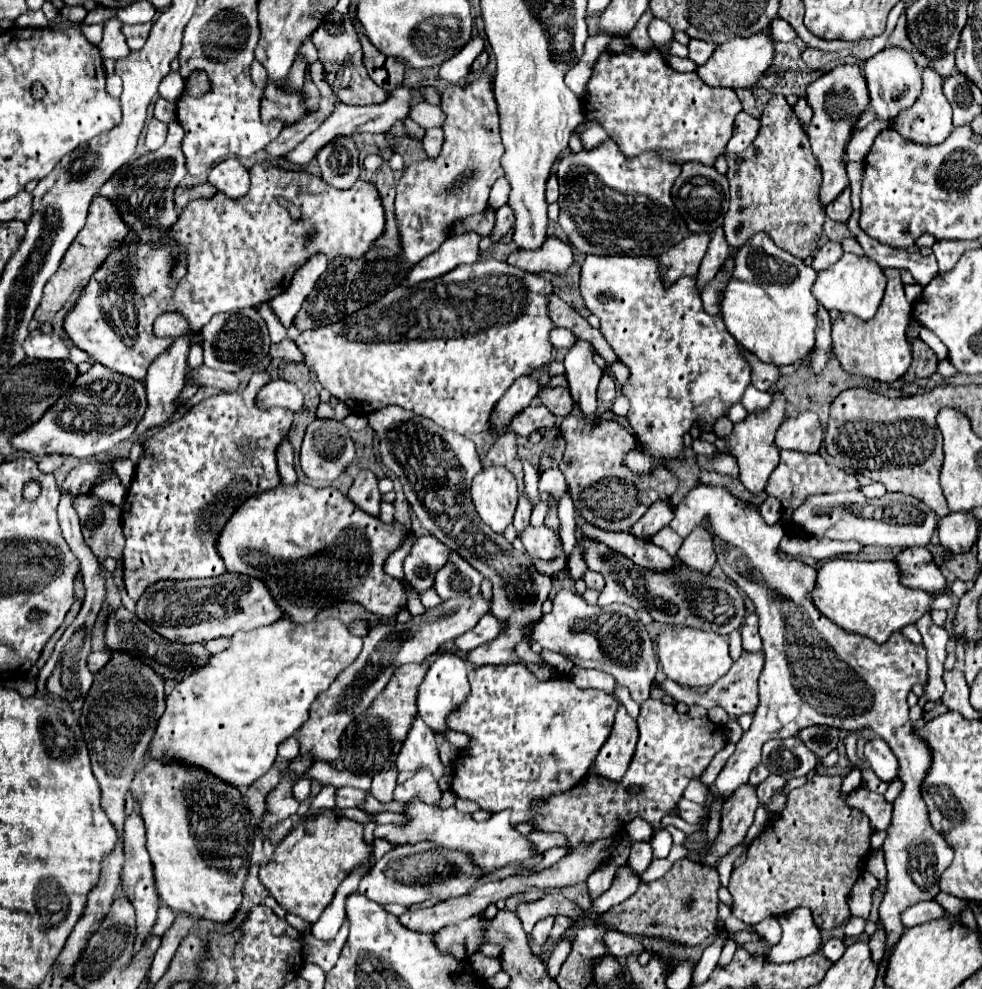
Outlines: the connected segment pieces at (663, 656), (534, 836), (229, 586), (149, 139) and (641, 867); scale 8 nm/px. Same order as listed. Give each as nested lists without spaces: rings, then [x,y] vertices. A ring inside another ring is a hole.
[[[668,626],[658,636],[658,660],[664,668],[664,674],[678,682],[680,686],[712,686],[720,680],[732,666],[732,658],[728,654],[728,642],[724,636],[684,626]]]
[[[530,832],[528,840],[536,846],[536,850],[550,850],[550,848],[568,848],[568,840],[564,834],[548,834],[548,832]]]
[[[226,572],[204,580],[160,580],[142,592],[136,616],[170,642],[194,644],[272,624],[282,618],[282,612],[262,580]]]
[[[152,118],[146,130],[146,146],[148,150],[158,150],[164,144],[164,122]]]
[[[638,842],[632,846],[632,852],[630,852],[630,858],[628,858],[628,868],[640,876],[642,872],[646,872],[646,868],[652,864],[654,860],[654,850],[648,842]]]

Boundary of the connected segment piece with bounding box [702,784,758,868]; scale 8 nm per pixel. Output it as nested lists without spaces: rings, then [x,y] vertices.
[[[742,784],[734,792],[734,796],[726,800],[720,818],[720,834],[712,842],[706,858],[702,860],[704,866],[716,868],[722,856],[726,856],[738,844],[744,842],[746,832],[754,822],[756,806],[758,806],[758,798],[756,798],[756,788],[752,784]]]

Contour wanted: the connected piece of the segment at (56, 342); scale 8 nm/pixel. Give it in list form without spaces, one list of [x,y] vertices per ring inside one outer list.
[[[38,330],[34,336],[30,336],[24,342],[24,352],[28,358],[36,358],[36,360],[66,360],[68,358],[68,348],[58,334],[42,334]]]

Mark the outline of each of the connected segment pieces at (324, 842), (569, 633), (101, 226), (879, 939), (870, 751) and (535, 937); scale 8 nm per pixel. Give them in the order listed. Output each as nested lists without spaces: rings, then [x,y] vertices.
[[[324,812],[324,814],[316,816],[314,820],[298,822],[290,830],[290,834],[276,846],[272,860],[260,870],[260,882],[268,888],[268,892],[276,898],[276,902],[286,912],[292,912],[292,914],[308,920],[310,924],[314,924],[322,916],[326,906],[330,906],[340,882],[346,876],[350,876],[354,868],[368,866],[366,868],[366,872],[368,872],[372,868],[372,864],[374,864],[374,848],[370,844],[366,844],[366,840],[364,840],[364,826],[354,820],[348,820],[348,818],[336,818],[334,812]]]
[[[560,590],[554,598],[554,608],[550,614],[544,614],[538,624],[532,626],[530,630],[532,638],[546,650],[560,652],[568,660],[574,662],[578,668],[596,668],[606,674],[610,674],[616,684],[626,686],[630,690],[632,700],[642,704],[644,700],[650,698],[650,684],[654,682],[656,676],[656,652],[654,644],[644,628],[644,624],[638,620],[638,614],[624,604],[610,604],[610,606],[590,606],[584,602],[582,596],[576,596],[572,590]]]
[[[102,194],[94,196],[92,204],[90,204],[90,214],[84,226],[84,232],[80,232],[80,236],[76,236],[76,240],[72,242],[72,248],[68,248],[68,252],[64,254],[64,260],[60,264],[60,268],[56,270],[56,274],[48,280],[46,288],[44,288],[44,296],[42,302],[34,314],[34,318],[44,324],[50,322],[54,318],[54,314],[64,306],[64,302],[78,290],[82,288],[90,276],[102,266],[102,262],[106,260],[106,256],[118,248],[124,238],[128,234],[128,226],[124,224],[124,220],[120,220],[120,212],[116,212],[116,206]]]
[[[878,924],[878,930],[876,934],[870,938],[868,946],[870,946],[870,952],[872,952],[872,962],[880,962],[882,956],[884,956],[884,944],[886,944],[886,938],[884,938],[884,928]]]
[[[872,740],[864,748],[864,756],[870,762],[876,776],[884,782],[894,782],[898,778],[898,762],[884,740]]]
[[[549,916],[543,920],[540,920],[534,926],[531,932],[533,942],[538,945],[543,945],[550,935],[553,923],[554,923],[553,916]]]

